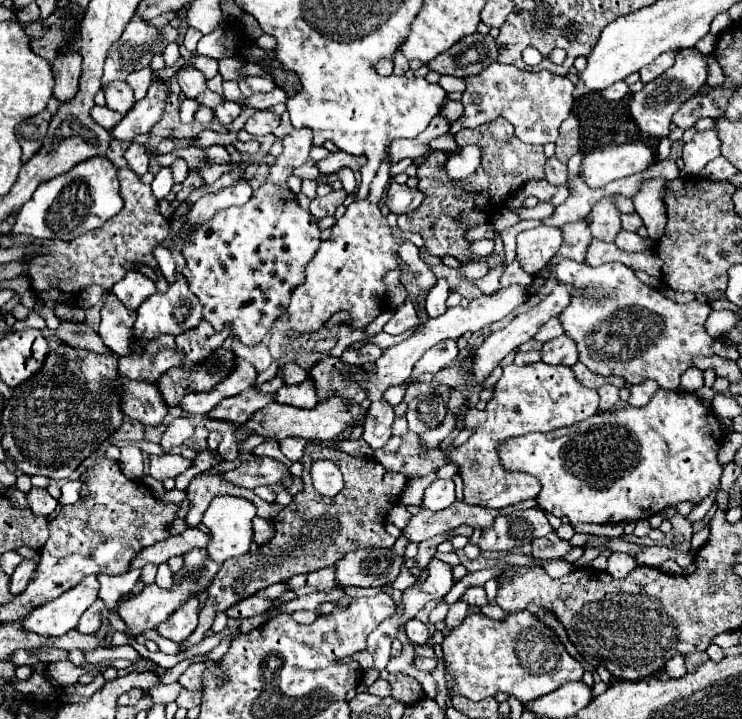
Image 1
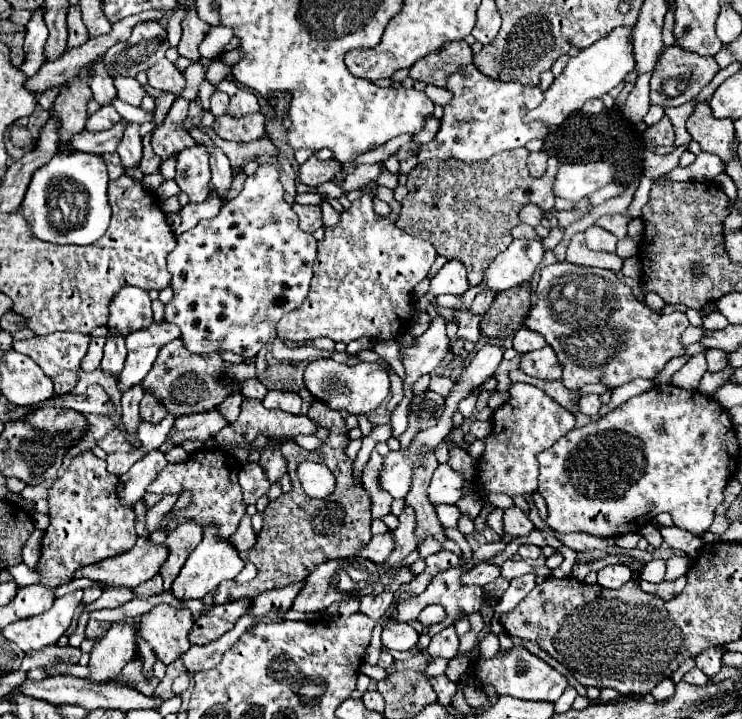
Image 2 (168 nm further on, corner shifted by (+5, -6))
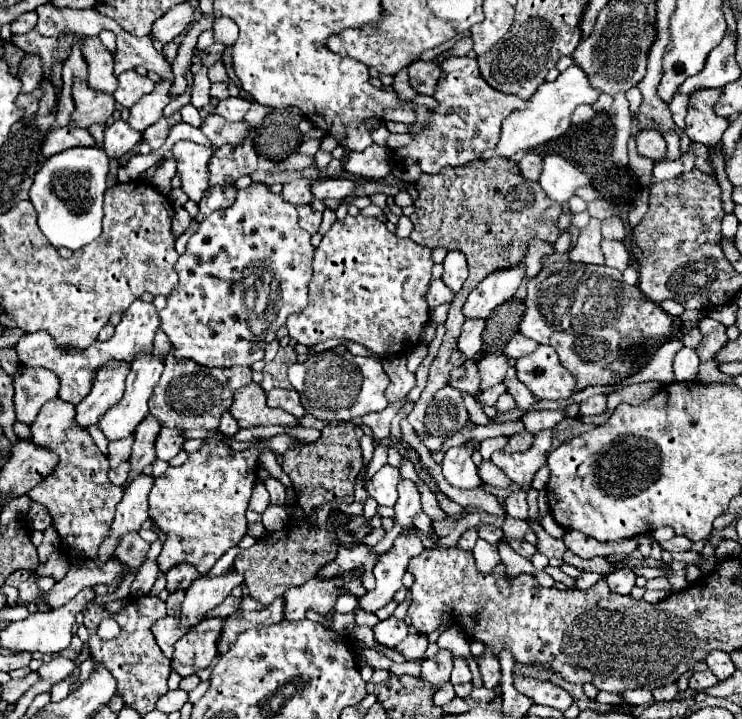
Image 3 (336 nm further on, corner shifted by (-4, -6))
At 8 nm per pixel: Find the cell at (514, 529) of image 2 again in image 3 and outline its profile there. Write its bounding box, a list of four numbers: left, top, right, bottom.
[505,490,527,518]

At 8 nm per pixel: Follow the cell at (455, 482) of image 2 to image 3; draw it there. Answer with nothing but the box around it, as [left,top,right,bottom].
[443,442,481,488]

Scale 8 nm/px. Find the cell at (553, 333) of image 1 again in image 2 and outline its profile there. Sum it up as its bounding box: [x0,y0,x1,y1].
[512,328,546,354]

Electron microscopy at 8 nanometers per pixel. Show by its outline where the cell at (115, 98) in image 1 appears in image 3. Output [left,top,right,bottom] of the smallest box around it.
[83,36,117,94]

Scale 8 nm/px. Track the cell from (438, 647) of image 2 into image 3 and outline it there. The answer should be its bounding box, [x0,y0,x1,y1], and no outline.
[419,650,453,692]

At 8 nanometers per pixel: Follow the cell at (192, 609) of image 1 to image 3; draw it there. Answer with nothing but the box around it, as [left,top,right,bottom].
[151,616,190,658]

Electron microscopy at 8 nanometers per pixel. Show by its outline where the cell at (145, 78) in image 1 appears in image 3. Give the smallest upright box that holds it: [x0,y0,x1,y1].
[113,70,155,108]

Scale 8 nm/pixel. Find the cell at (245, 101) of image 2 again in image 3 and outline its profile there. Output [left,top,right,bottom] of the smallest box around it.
[215,98,251,122]

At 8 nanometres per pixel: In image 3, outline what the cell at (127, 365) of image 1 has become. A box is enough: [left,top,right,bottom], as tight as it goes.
[107,436,133,468]

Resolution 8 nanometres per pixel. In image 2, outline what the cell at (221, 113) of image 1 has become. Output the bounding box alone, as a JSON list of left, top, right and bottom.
[210,92,230,118]

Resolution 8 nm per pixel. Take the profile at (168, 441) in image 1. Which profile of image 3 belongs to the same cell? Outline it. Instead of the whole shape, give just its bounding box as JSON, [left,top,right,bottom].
[95,474,155,566]

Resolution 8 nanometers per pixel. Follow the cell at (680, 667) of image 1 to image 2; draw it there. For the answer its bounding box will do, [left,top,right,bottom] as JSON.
[652,678,676,700]

